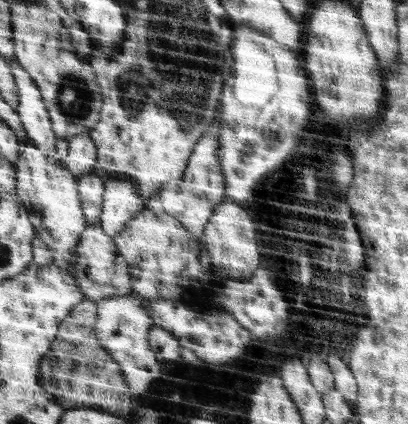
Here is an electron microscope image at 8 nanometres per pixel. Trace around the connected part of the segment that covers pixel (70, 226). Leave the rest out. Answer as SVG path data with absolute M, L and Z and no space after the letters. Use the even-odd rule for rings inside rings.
M31 137L21 144L17 165L17 193L28 208L37 235L48 242L55 255L55 263L76 277L79 259L80 234L87 227L80 201L78 178L63 162L46 155Z

